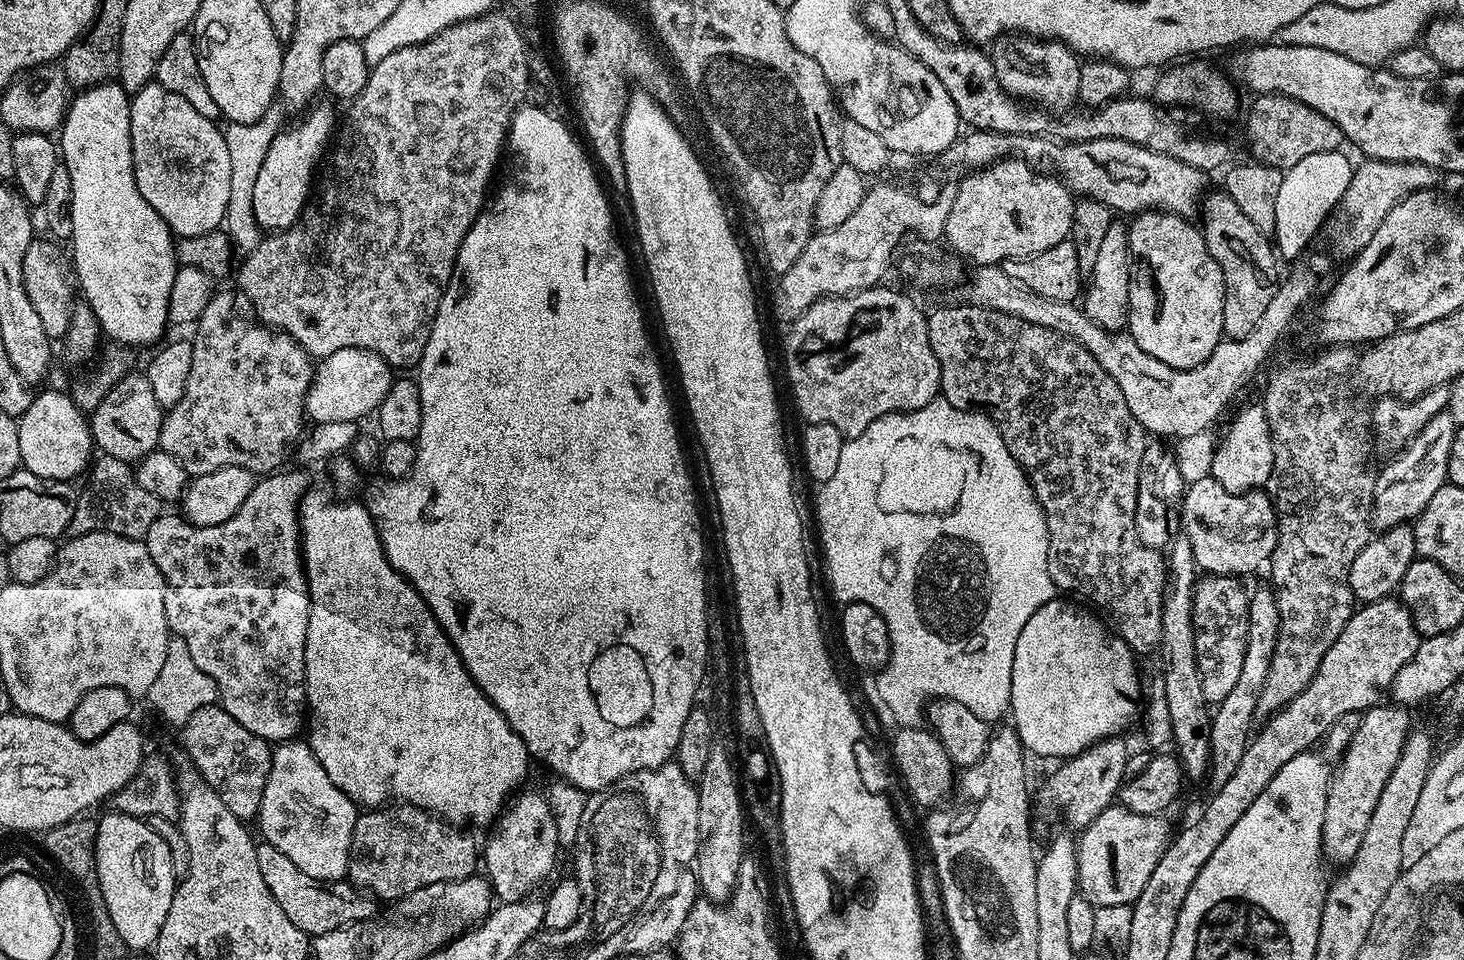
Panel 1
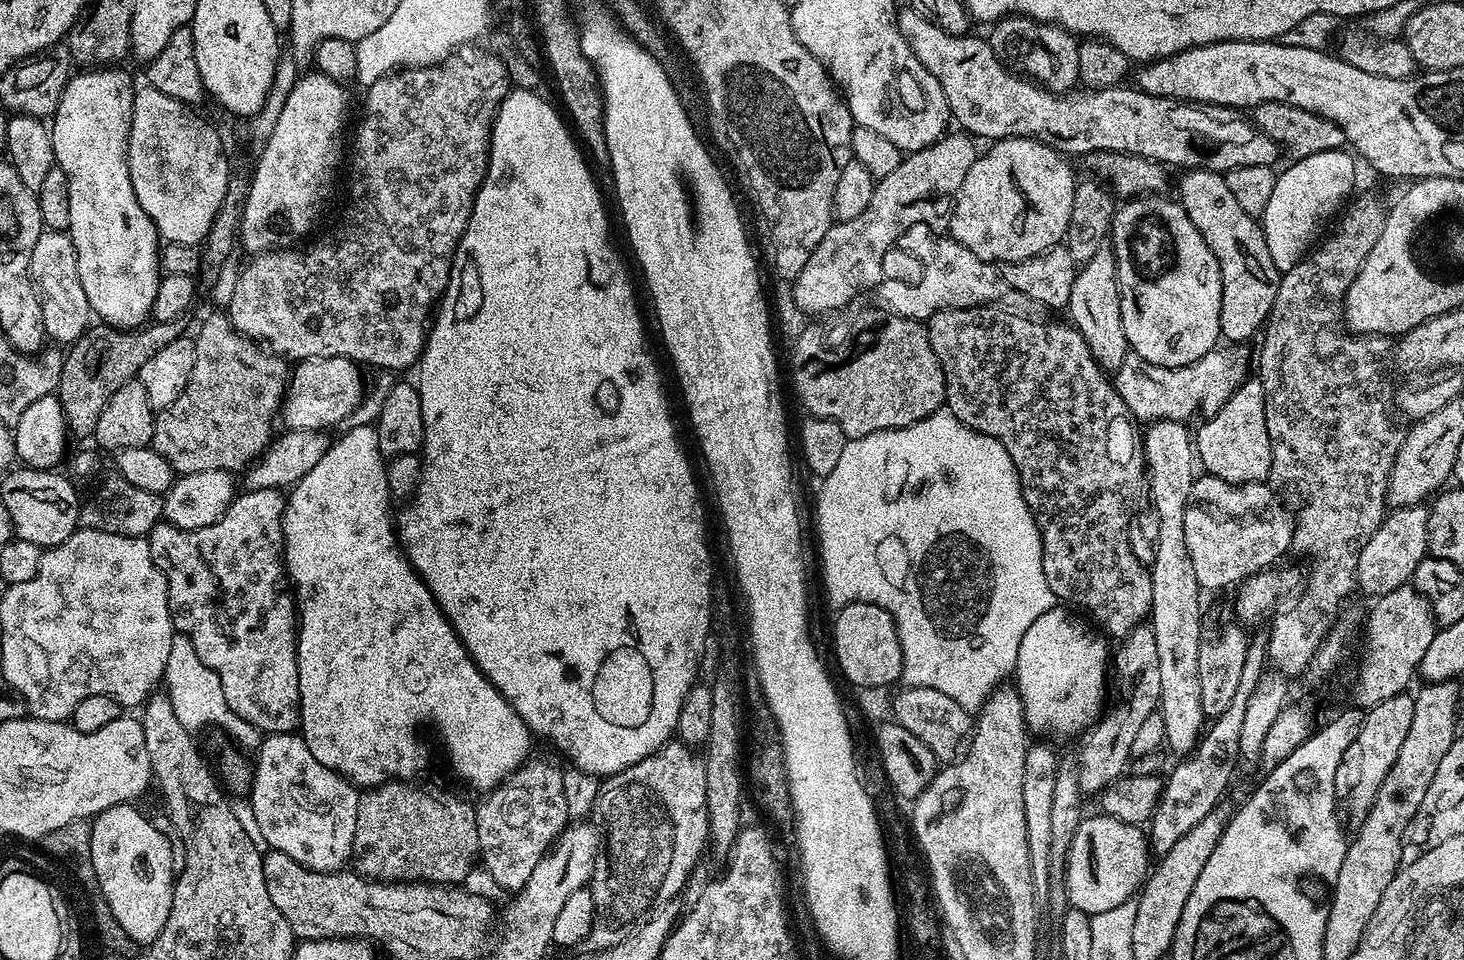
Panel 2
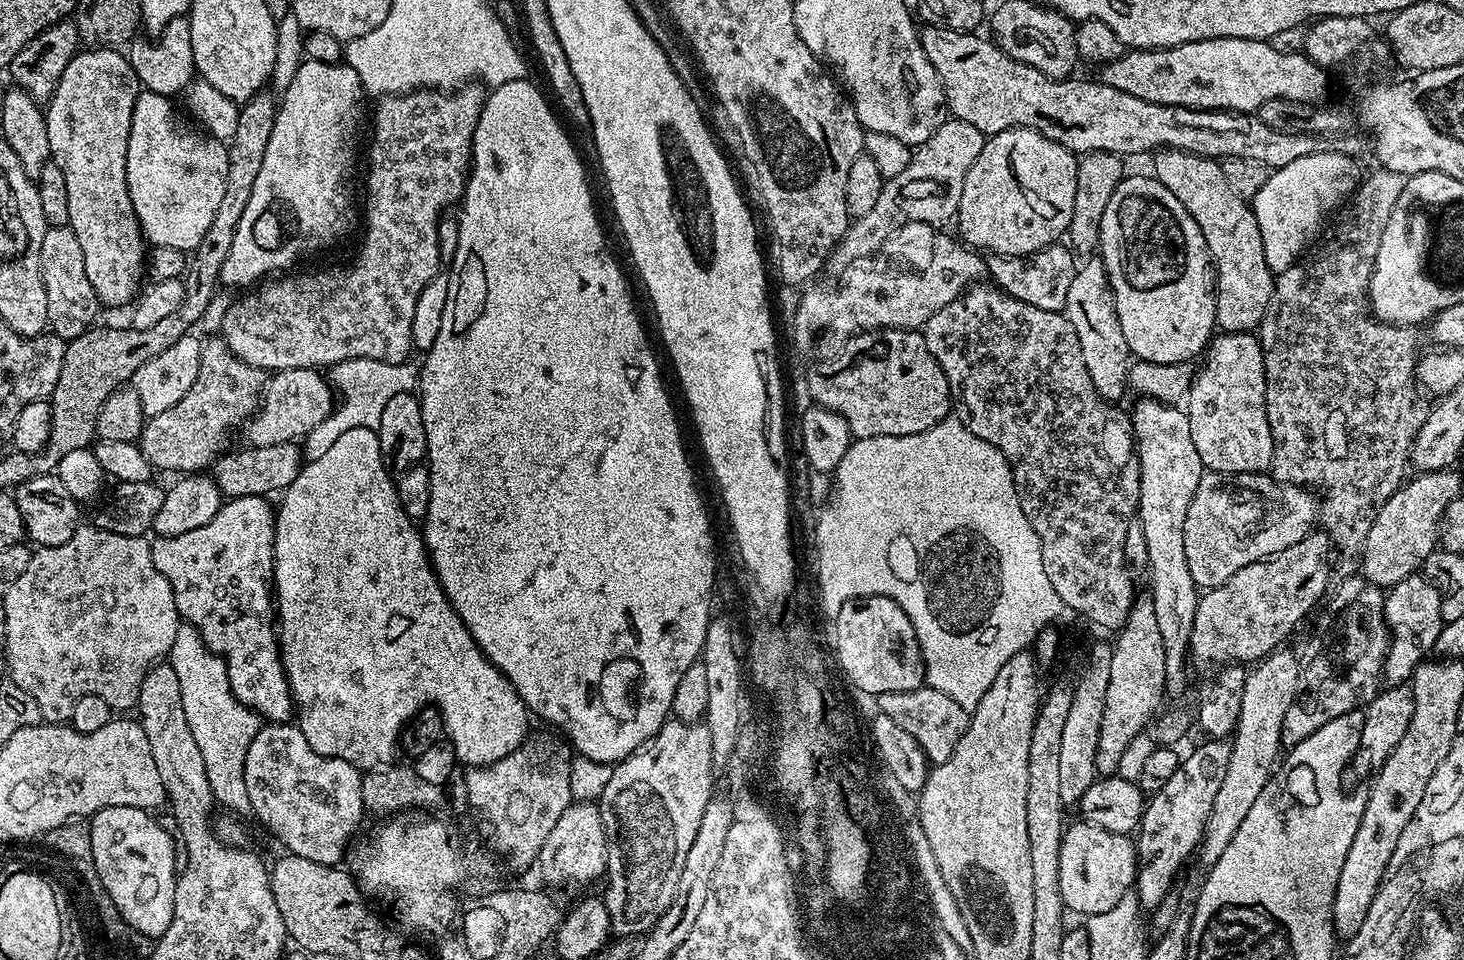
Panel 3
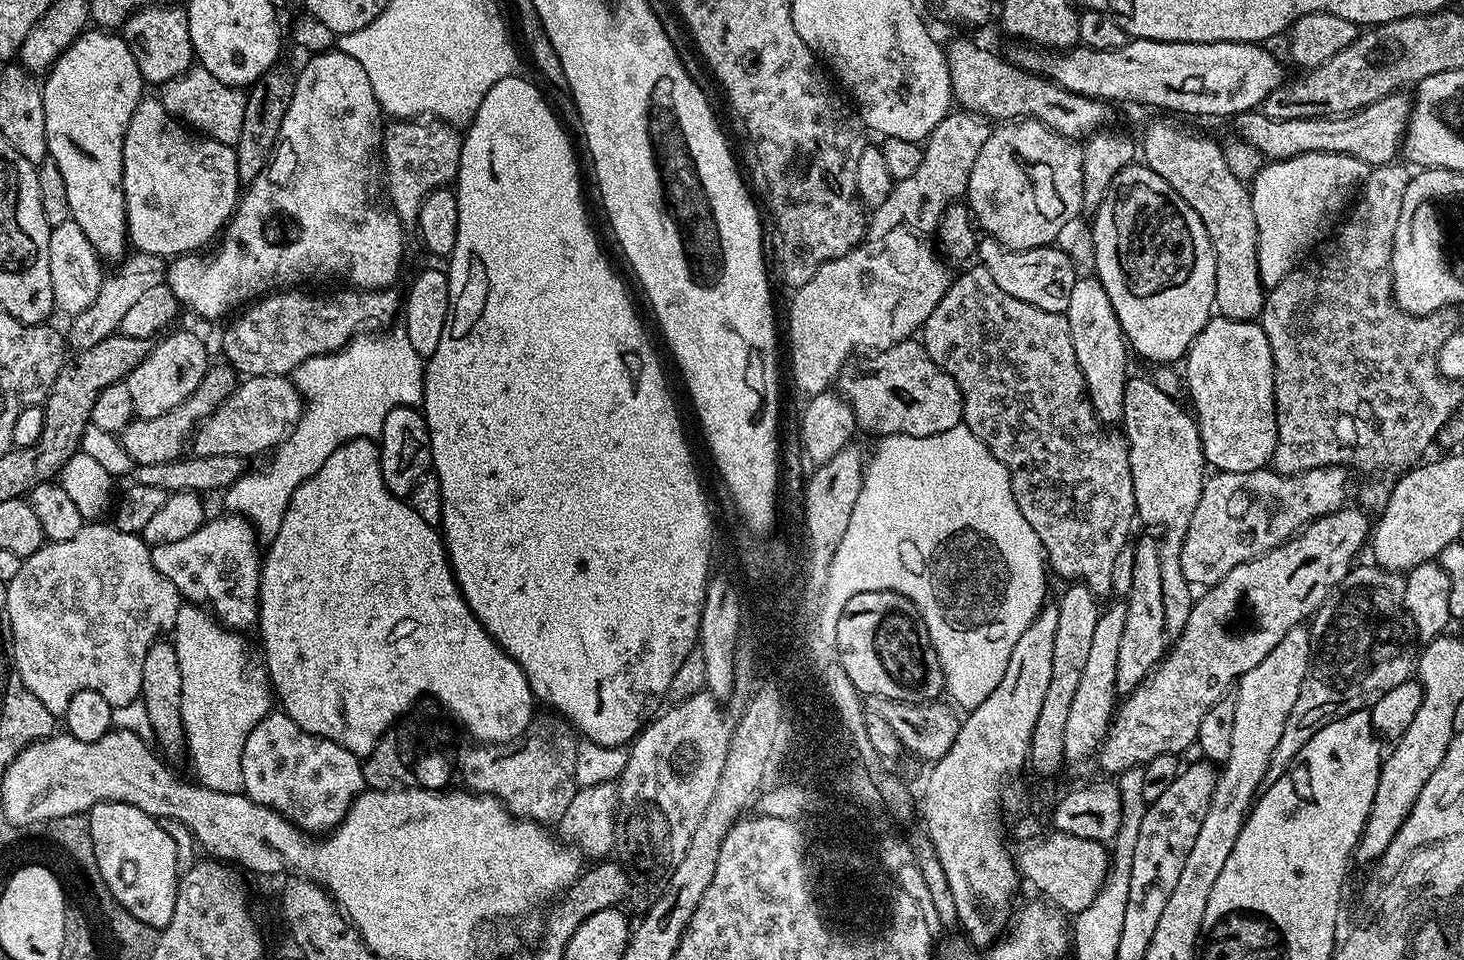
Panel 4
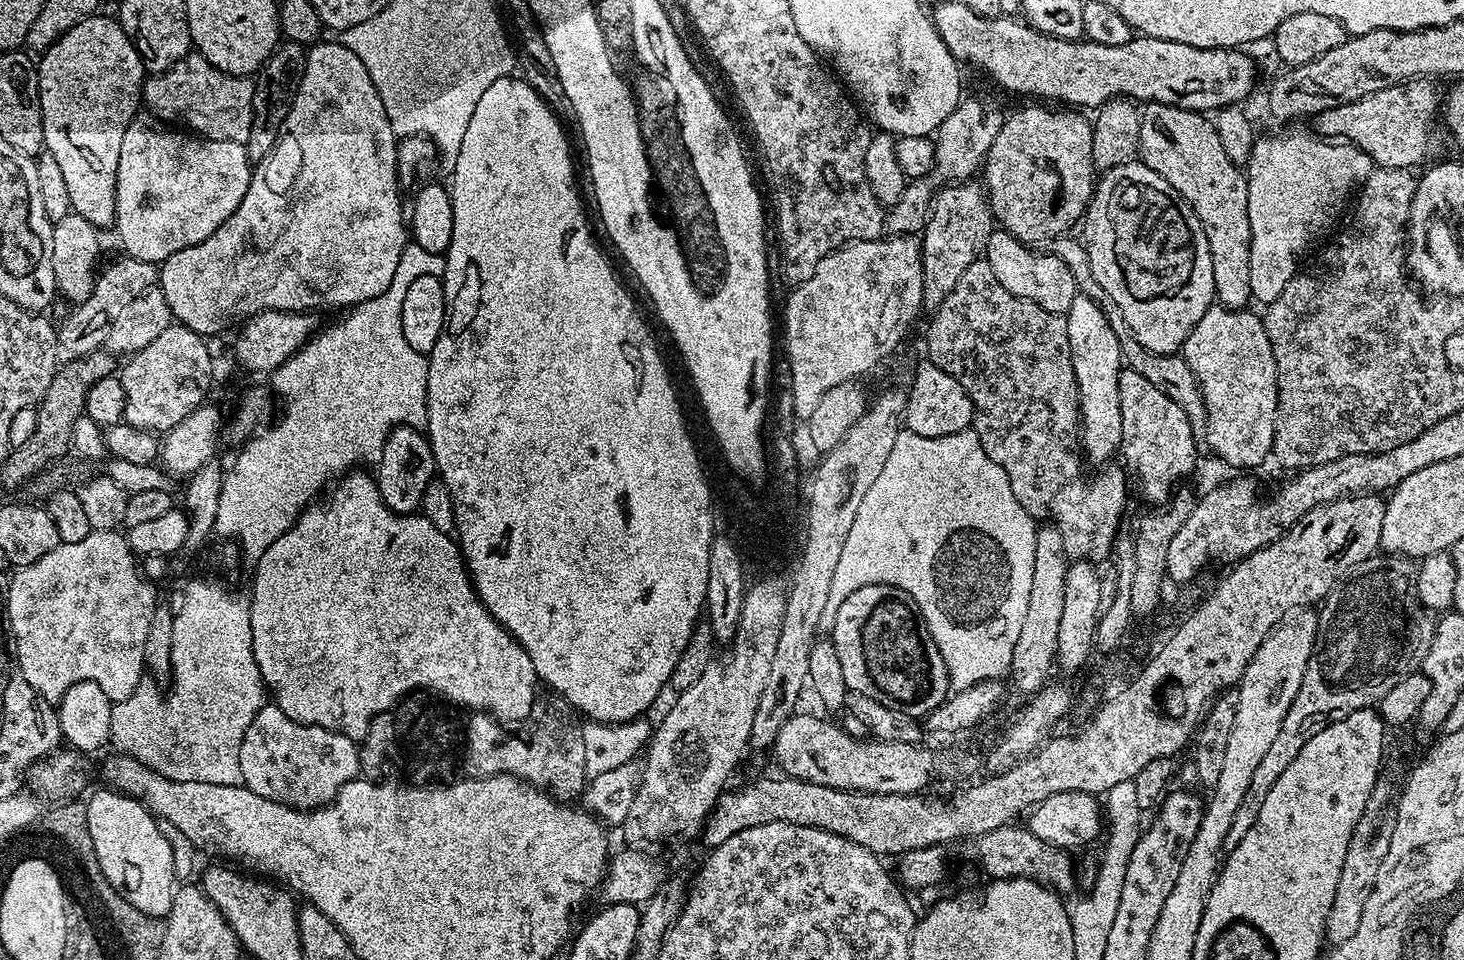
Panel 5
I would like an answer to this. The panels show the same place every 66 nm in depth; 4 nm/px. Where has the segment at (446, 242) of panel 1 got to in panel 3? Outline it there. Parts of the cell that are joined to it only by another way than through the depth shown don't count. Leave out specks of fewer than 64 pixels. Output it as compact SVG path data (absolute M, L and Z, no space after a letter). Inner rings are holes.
M473 82L465 84L462 88L455 90L417 90L415 92L406 92L398 96L386 96L379 101L380 104L376 108L376 121L372 124L372 145L368 148L368 185L364 188L364 241L360 244L360 249L356 252L356 257L353 258L349 264L344 264L341 268L324 268L321 272L296 272L293 271L291 274L280 274L275 278L265 278L260 281L259 284L247 289L243 293L244 296L241 298L233 299L232 305L229 310L226 311L225 318L222 319L220 326L220 332L222 338L228 343L228 348L233 352L239 360L246 362L250 366L255 368L263 368L265 370L271 370L272 372L281 372L282 370L290 370L291 368L315 368L317 370L328 370L331 369L334 364L341 364L347 360L353 360L354 358L370 358L371 360L381 360L382 362L390 362L391 364L402 364L409 359L408 356L412 352L412 327L416 324L416 307L420 304L420 295L428 288L428 283L435 278L440 272L440 228L436 223L440 220L440 212L444 212L448 207L459 205L461 203L464 187L468 184L468 174L472 170L472 135L474 130L478 126L478 118L480 117L480 111L484 108L484 102L486 99L486 88L483 83Z

